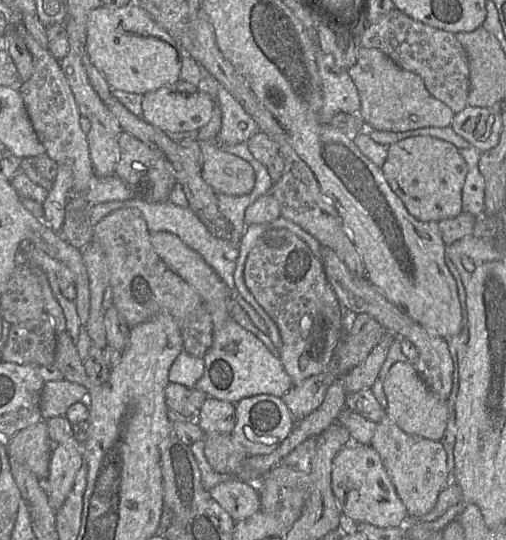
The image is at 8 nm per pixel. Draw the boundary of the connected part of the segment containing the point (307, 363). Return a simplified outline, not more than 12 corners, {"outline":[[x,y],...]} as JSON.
{"outline":[[295,234],[263,235],[244,280],[280,331],[293,387],[325,369],[350,318]]}

